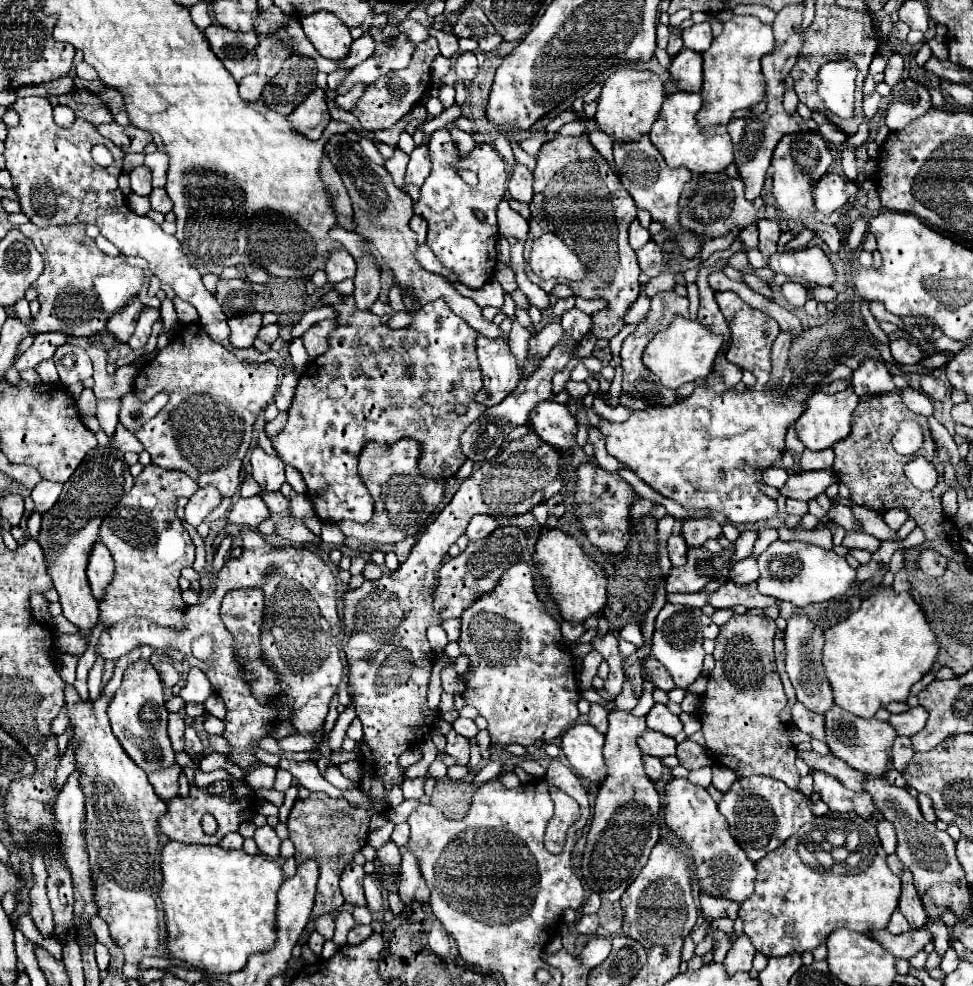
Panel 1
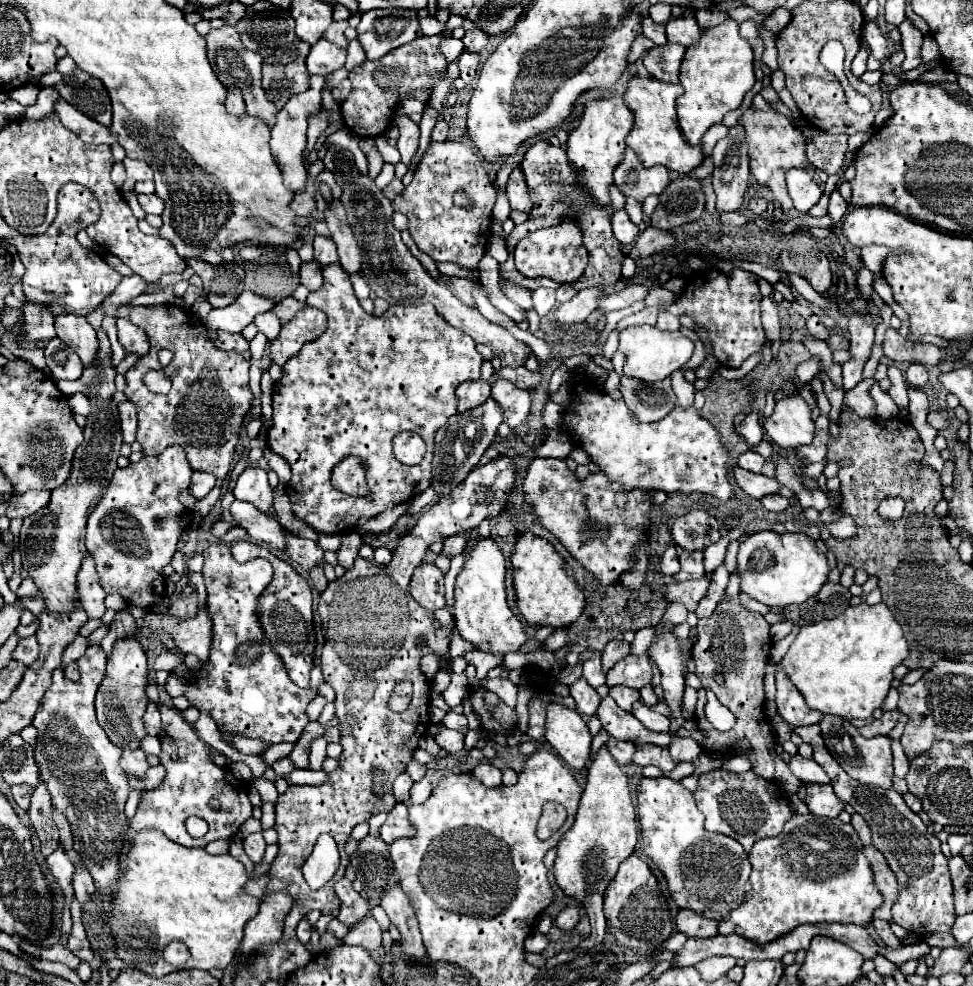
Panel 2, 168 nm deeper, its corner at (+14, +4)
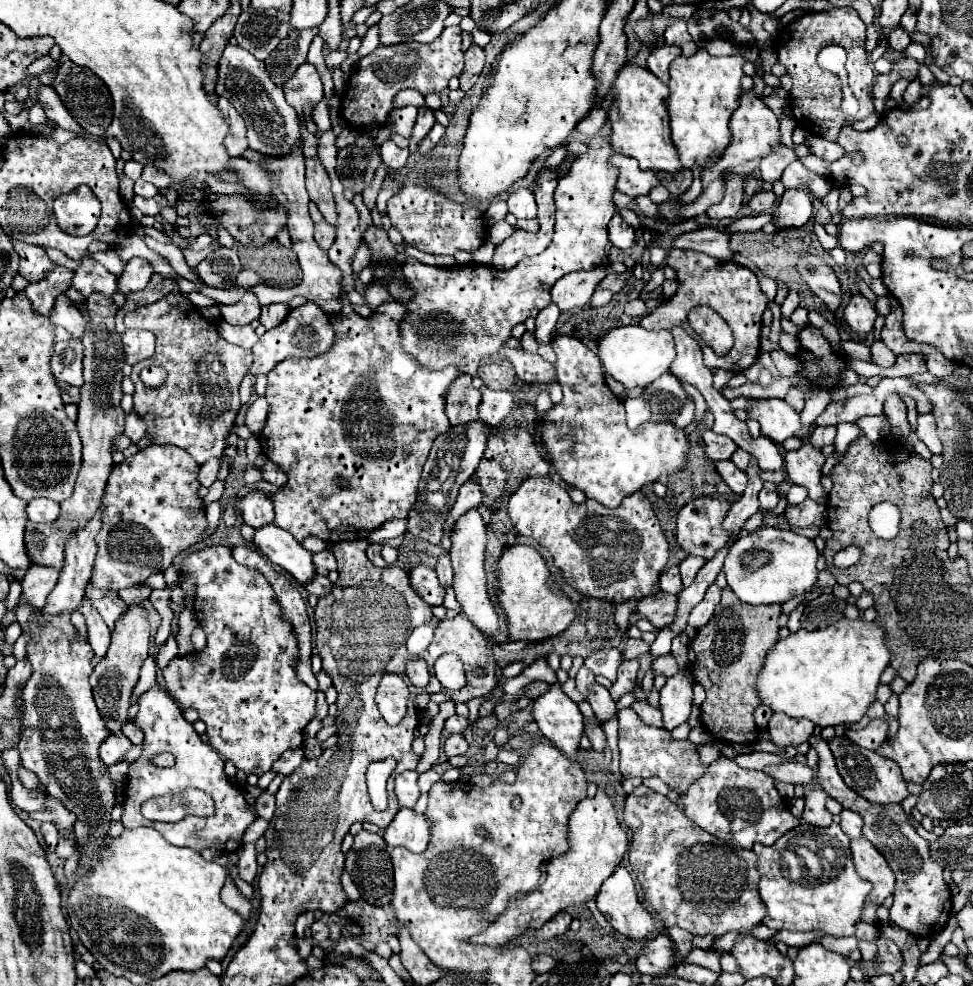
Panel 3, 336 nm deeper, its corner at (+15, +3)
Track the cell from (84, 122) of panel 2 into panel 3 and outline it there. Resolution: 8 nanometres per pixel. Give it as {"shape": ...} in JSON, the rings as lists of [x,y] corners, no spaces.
{"shape":[[[41,85],[39,93],[37,93],[37,101],[43,107],[43,111],[47,113],[49,119],[53,119],[59,127],[69,129],[69,131],[77,131],[81,133],[79,125],[73,121],[73,117],[69,117],[69,111],[65,109],[65,105],[61,103],[61,99],[57,97],[57,91],[49,85]]]}

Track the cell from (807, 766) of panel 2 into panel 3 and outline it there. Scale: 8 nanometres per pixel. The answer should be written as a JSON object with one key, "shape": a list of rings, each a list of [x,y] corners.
{"shape":[[[783,761],[779,765],[769,765],[763,769],[765,775],[773,777],[775,781],[785,781],[785,783],[809,783],[813,779],[813,769],[803,765],[803,763],[795,763],[795,761]]]}

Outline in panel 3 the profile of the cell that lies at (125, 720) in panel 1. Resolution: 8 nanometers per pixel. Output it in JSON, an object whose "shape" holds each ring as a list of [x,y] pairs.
{"shape":[[[137,603],[129,605],[111,633],[111,647],[105,659],[97,663],[97,667],[93,669],[89,677],[97,709],[101,717],[107,721],[107,727],[111,733],[121,733],[121,725],[127,723],[127,711],[131,707],[131,691],[139,679],[139,669],[143,661],[149,657],[147,655],[149,635],[151,631],[149,631],[149,621],[147,621],[147,609]]]}

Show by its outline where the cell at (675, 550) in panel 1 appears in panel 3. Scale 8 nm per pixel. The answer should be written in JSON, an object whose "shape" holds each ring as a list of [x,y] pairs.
{"shape":[[[673,565],[669,569],[665,569],[659,577],[659,585],[665,593],[673,593],[673,595],[679,595],[681,589],[683,589],[683,583],[681,583],[681,577],[679,577],[679,567]]]}

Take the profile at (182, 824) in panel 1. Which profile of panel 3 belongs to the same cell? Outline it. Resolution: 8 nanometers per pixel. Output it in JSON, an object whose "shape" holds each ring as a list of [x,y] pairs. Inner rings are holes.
{"shape":[[[155,683],[149,691],[139,695],[139,711],[133,719],[133,723],[143,731],[143,753],[141,757],[129,765],[129,773],[125,777],[125,801],[123,801],[123,815],[121,823],[125,829],[135,827],[153,827],[157,829],[171,845],[177,847],[189,847],[193,851],[203,849],[215,849],[219,853],[229,853],[229,849],[235,849],[243,837],[243,829],[255,821],[253,809],[247,805],[243,793],[225,777],[223,773],[223,759],[215,753],[215,749],[205,743],[193,729],[191,723],[185,721],[183,711],[173,701],[173,697],[167,693],[165,687]],[[161,751],[169,751],[175,757],[175,765],[171,769],[159,769],[149,763],[149,759]],[[189,787],[205,791],[215,801],[215,813],[211,817],[197,817],[187,815],[177,823],[149,823],[141,815],[141,803],[167,795],[167,793],[181,793]]]}

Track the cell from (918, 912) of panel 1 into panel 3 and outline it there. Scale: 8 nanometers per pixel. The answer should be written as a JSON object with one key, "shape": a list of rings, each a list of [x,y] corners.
{"shape":[[[865,837],[851,841],[851,853],[853,853],[853,863],[857,873],[873,885],[871,893],[865,899],[861,921],[877,923],[875,911],[893,893],[895,875],[889,869],[885,857]]]}

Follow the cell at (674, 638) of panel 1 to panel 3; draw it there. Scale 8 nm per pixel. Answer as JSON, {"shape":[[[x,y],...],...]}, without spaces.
{"shape":[[[681,671],[667,679],[665,687],[661,689],[661,713],[663,713],[663,727],[675,729],[677,725],[685,723],[691,713],[693,705],[693,679],[691,673]]]}

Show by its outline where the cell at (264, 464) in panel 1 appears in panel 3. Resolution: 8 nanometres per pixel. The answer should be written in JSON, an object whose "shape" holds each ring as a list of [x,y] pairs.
{"shape":[[[251,491],[243,499],[239,499],[239,511],[243,523],[247,523],[253,529],[273,523],[273,505],[263,491]]]}

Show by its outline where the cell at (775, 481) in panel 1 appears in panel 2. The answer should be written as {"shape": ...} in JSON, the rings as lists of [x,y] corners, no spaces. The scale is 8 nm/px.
{"shape":[[[748,450],[748,452],[744,452],[744,454],[738,458],[738,466],[744,468],[744,470],[750,470],[750,472],[760,474],[760,472],[762,472],[762,466],[764,466],[764,458],[762,458],[758,452]]]}

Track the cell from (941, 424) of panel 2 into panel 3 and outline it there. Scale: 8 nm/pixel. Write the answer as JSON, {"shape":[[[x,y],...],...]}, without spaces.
{"shape":[[[927,413],[927,415],[919,415],[919,425],[917,425],[917,437],[927,445],[927,449],[933,453],[933,455],[939,455],[941,453],[941,441],[937,437],[937,431],[935,431],[935,421],[933,421],[933,415]]]}

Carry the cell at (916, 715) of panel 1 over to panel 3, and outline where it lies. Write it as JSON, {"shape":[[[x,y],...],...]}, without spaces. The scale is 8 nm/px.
{"shape":[[[871,719],[865,729],[847,729],[845,735],[855,745],[877,751],[877,747],[887,739],[887,723],[883,719]]]}

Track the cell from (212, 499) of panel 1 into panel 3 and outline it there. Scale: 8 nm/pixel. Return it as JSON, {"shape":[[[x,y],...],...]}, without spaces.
{"shape":[[[211,459],[207,463],[201,465],[201,471],[199,471],[199,481],[203,487],[211,487],[211,483],[217,479],[217,473],[221,469],[221,459]]]}

